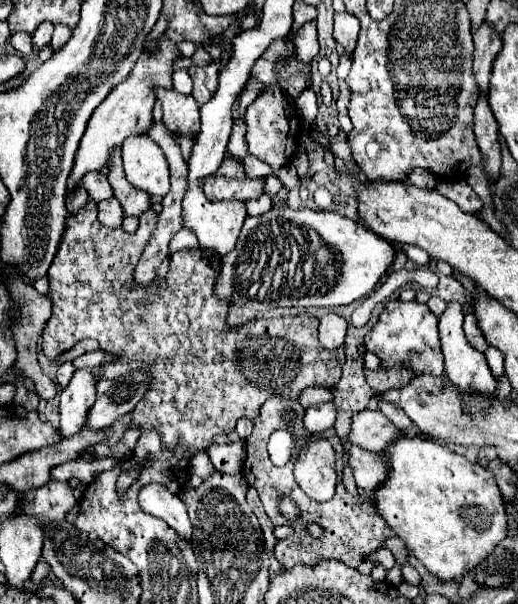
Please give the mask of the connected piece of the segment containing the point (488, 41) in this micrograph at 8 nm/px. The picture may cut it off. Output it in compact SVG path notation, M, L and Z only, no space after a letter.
M483 22L473 32L473 42L475 42L475 54L473 54L475 80L479 82L481 92L487 92L493 60L497 58L497 54L501 50L501 34L491 24Z

